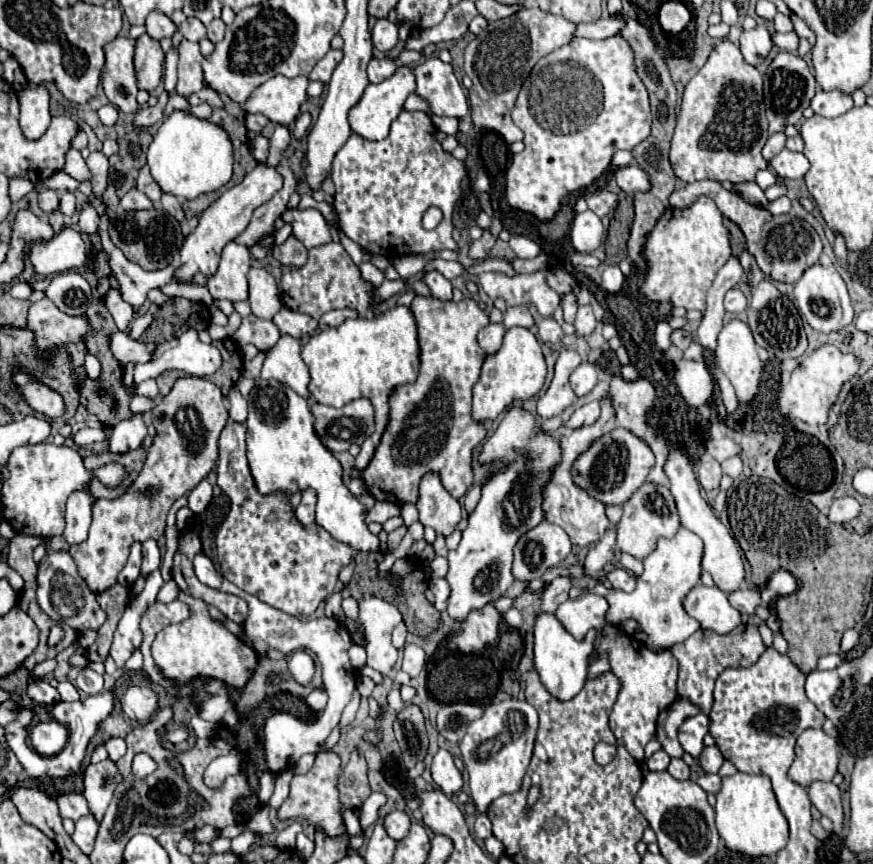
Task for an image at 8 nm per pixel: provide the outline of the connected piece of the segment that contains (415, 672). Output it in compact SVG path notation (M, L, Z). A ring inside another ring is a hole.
M407 646L403 648L403 660L401 660L401 670L407 672L411 678L419 676L419 672L425 666L425 652L417 646Z

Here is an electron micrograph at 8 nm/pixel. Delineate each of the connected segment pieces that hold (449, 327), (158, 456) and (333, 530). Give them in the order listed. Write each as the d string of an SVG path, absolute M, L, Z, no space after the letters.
M415 296L415 300L411 302L411 312L415 314L419 326L419 376L415 382L397 386L393 390L393 394L389 396L389 422L371 462L365 470L353 468L351 472L351 478L361 478L369 490L375 488L377 498L385 498L387 502L393 502L397 506L417 502L419 482L427 472L439 474L441 484L453 498L459 500L461 496L465 496L465 492L473 484L473 448L487 438L485 426L471 420L471 392L479 380L481 366L485 360L483 350L477 344L477 332L489 324L489 316L471 298L463 298L461 302L443 302L433 296Z
M195 376L179 378L169 396L153 408L157 436L147 452L139 478L131 484L125 496L117 500L97 500L93 504L93 522L87 542L73 544L69 550L81 578L95 594L117 584L117 574L123 570L133 542L145 542L149 538L157 540L163 536L165 518L173 502L179 496L189 494L215 468L217 440L227 418L229 414L219 386Z
M263 380L249 394L247 418L247 460L253 472L257 490L287 492L313 488L317 492L317 524L323 526L335 540L349 544L357 552L379 550L379 540L367 530L365 514L373 504L371 496L353 496L341 478L341 464L319 444L313 432L313 416L305 398L291 392L277 380Z

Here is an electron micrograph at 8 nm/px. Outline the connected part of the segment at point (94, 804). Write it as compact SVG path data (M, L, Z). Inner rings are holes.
M103 760L85 770L85 798L89 802L89 810L97 822L103 820L103 814L111 802L113 788L117 784L117 768L111 760Z

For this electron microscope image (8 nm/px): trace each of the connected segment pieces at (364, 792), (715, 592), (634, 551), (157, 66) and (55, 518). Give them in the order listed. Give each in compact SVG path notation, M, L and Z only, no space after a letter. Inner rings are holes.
M353 752L349 764L343 768L339 780L339 802L343 808L357 810L361 808L363 800L371 794L369 780L367 780L367 762L361 752Z
M695 586L685 598L685 610L699 620L701 628L717 634L729 634L741 624L741 614L729 604L727 594L717 586Z
M645 482L625 504L623 504L623 516L619 522L619 534L617 534L617 548L621 552L631 554L637 560L645 560L653 548L655 542L665 536L671 538L679 530L679 516L673 502L673 496L667 486L657 486L651 482Z
M143 34L137 40L137 50L135 50L135 78L139 90L153 92L161 84L163 62L165 62L165 54L159 42Z
M29 444L13 450L7 462L9 478L1 488L1 512L3 518L19 534L29 536L59 536L65 528L65 502L69 494L89 486L97 478L107 488L117 488L127 478L127 468L119 462L109 462L101 468L87 470L75 448L59 448L55 444Z

